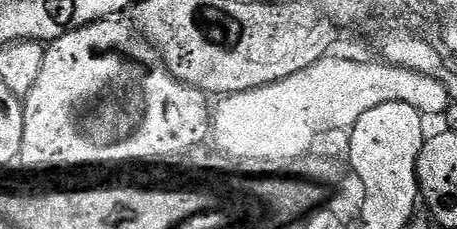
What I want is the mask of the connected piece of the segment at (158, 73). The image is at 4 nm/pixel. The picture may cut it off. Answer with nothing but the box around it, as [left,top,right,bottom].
[19,17,211,171]

